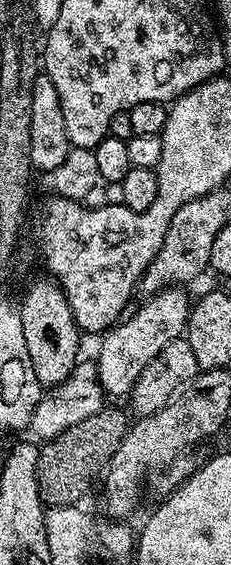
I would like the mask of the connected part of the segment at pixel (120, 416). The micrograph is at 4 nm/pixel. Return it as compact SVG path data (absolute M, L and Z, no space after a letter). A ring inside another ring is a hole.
M104 407L96 415L68 427L59 437L45 442L38 451L38 490L43 506L78 505L90 489L94 476L103 472L111 455L120 447L132 421L127 410Z

